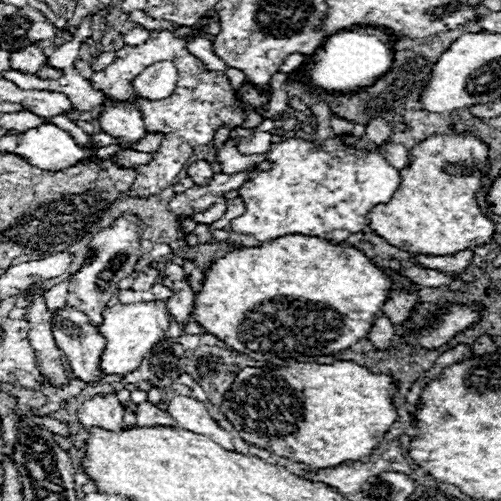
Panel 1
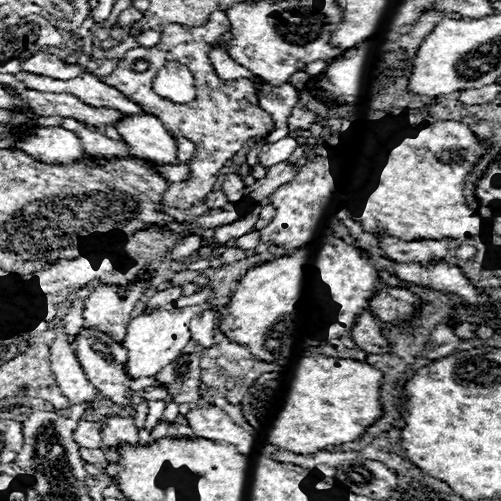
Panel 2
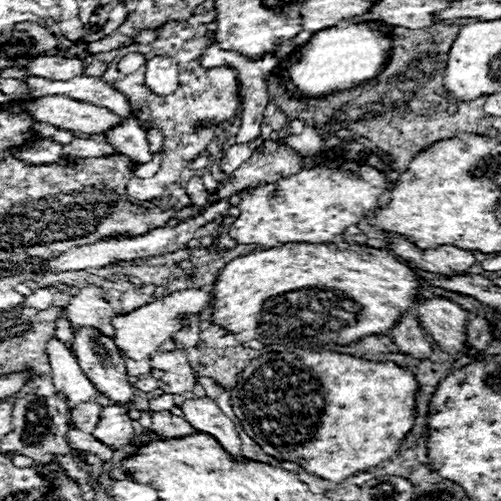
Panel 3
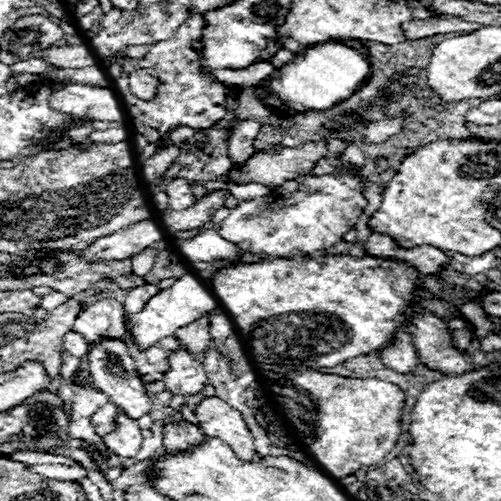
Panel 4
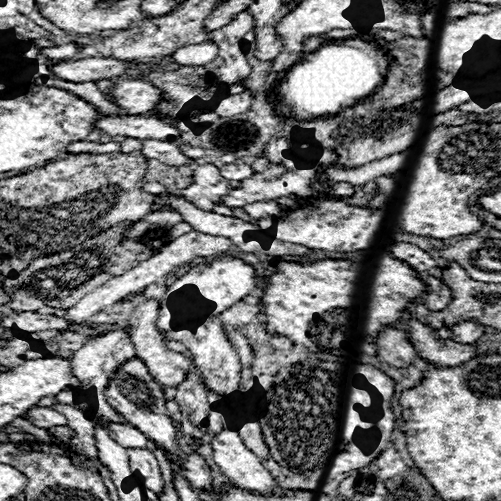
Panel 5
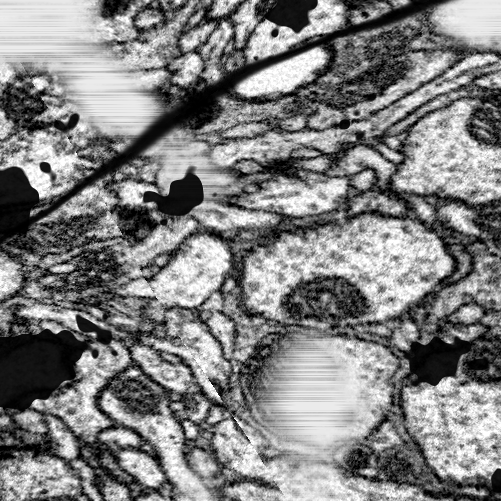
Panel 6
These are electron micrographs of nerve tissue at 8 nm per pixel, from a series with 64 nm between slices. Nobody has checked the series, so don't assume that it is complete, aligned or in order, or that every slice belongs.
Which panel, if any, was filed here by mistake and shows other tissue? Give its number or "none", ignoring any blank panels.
none

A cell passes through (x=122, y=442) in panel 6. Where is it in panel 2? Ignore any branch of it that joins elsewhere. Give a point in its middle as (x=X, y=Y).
(x=88, y=435)

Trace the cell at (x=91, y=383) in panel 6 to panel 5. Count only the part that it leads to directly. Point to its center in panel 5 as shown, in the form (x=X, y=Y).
(x=106, y=351)

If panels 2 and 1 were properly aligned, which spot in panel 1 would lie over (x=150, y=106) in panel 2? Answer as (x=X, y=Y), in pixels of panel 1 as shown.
(x=134, y=102)

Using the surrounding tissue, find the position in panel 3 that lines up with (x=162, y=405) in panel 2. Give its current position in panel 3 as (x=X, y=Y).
(x=152, y=391)

